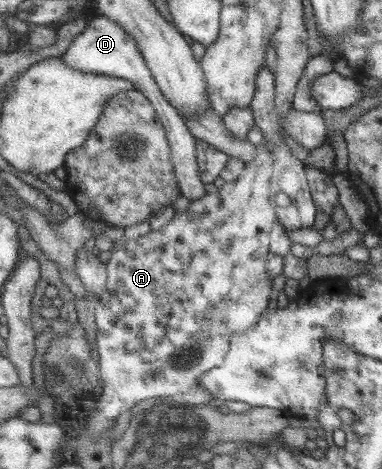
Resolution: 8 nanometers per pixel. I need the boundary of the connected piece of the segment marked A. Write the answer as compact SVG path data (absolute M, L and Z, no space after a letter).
M262 143L258 145L258 156L247 164L246 169L236 181L230 181L223 185L216 194L206 194L199 200L190 202L187 209L182 213L174 215L173 220L166 224L161 230L151 231L145 236L140 236L137 240L130 240L123 248L112 252L107 261L109 270L108 288L99 296L100 306L96 308L96 322L98 328L98 352L100 353L100 378L102 389L98 391L96 409L88 416L88 426L90 426L90 436L102 436L108 428L116 424L120 414L128 412L132 406L147 398L176 398L178 395L186 397L188 390L198 389L200 380L209 370L222 366L225 361L225 354L228 354L228 338L248 330L252 325L260 322L265 311L270 308L270 301L275 300L276 294L272 293L272 280L274 276L269 272L269 254L271 253L271 233L278 223L276 208L270 203L272 178L274 175L274 163L276 163L276 153L274 145Z

